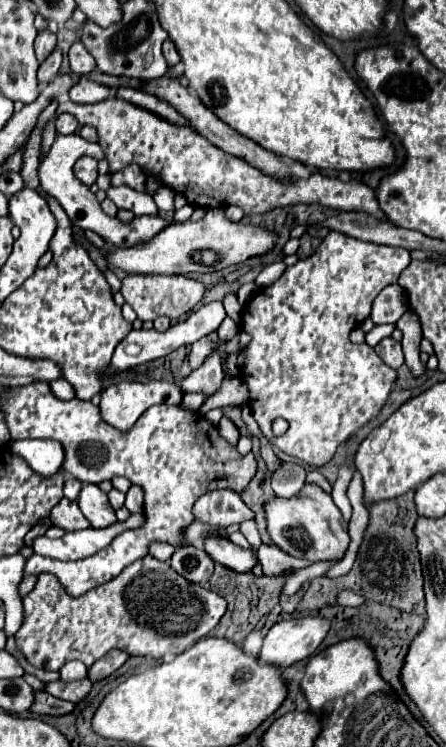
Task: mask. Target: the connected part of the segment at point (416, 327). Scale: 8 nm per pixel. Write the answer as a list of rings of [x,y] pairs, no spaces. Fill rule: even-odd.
[[[405,311],[403,317],[397,321],[397,327],[403,331],[403,351],[405,351],[405,363],[413,371],[415,377],[419,377],[425,369],[425,365],[419,361],[419,341],[421,341],[421,323],[417,313]]]

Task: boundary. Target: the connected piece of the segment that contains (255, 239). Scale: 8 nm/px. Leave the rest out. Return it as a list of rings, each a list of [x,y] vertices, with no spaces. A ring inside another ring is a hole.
[[[223,209],[219,211],[207,211],[207,215],[201,221],[185,221],[185,223],[171,223],[159,235],[155,235],[149,241],[141,241],[133,247],[113,247],[107,255],[109,263],[113,267],[119,267],[125,273],[211,273],[235,263],[241,263],[249,257],[263,255],[275,245],[275,233],[265,231],[261,227],[233,223],[223,215]],[[201,251],[213,251],[215,263],[205,265],[201,261]]]

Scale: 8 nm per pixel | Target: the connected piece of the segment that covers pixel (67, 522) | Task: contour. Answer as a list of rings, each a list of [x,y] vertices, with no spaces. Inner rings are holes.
[[[61,499],[53,511],[51,511],[51,523],[65,529],[65,531],[77,531],[77,529],[87,529],[89,521],[85,519],[85,515],[81,513],[77,501],[71,499]]]

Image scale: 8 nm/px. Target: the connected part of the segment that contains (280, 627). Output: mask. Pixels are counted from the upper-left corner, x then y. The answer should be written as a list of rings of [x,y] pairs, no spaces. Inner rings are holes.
[[[323,617],[279,621],[265,635],[259,663],[269,663],[283,669],[301,659],[307,659],[321,645],[327,631],[329,621]]]

